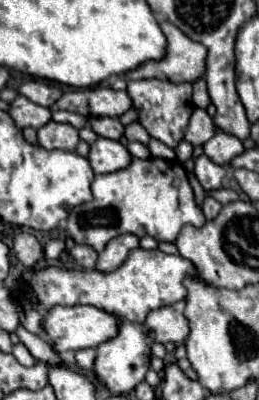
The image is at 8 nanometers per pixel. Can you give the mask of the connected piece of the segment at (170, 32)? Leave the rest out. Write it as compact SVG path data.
M161 21L161 31L165 33L167 47L165 55L159 61L145 61L137 69L127 71L127 79L167 79L171 83L193 83L205 73L205 55L207 49L201 43L191 41L183 31L179 31L173 23Z

